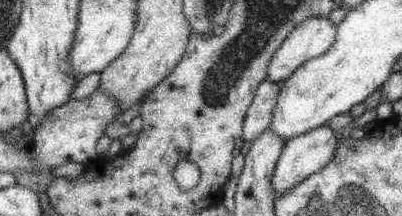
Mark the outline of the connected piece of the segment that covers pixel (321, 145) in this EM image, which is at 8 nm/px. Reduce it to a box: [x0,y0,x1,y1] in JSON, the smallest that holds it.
[272,123,339,197]

